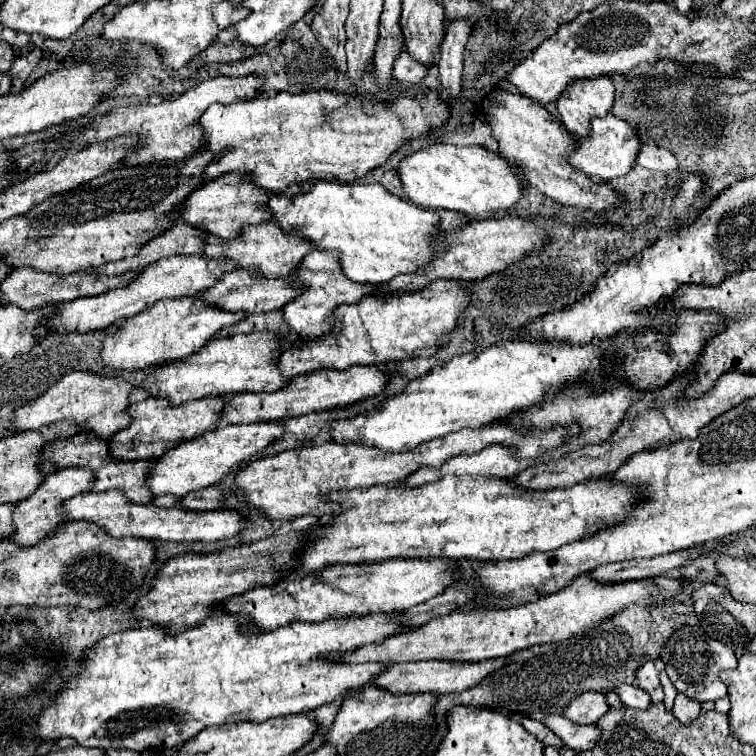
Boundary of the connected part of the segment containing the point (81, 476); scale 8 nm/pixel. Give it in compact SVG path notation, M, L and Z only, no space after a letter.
M66 468L66 470L58 470L58 472L50 472L44 482L40 482L40 486L36 488L34 494L30 494L28 498L16 502L14 506L14 514L16 516L16 526L12 530L12 534L4 540L14 542L18 546L34 546L38 544L44 536L48 536L50 532L54 532L54 528L60 528L58 524L58 502L62 502L64 498L82 494L90 490L90 472L86 472L86 468Z

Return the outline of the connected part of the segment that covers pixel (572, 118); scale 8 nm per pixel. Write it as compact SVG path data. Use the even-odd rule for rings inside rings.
M608 76L574 80L556 102L560 122L574 136L586 136L590 118L606 116L614 102L614 84Z

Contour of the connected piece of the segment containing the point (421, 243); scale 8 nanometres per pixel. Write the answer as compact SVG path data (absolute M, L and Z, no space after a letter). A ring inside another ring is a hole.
M318 180L308 192L300 192L296 196L288 194L270 196L270 200L264 204L264 210L272 214L272 222L278 224L286 236L298 236L310 242L318 250L340 252L340 270L346 278L354 282L366 282L366 284L388 282L398 274L416 272L418 266L426 264L434 254L430 242L434 240L436 234L438 216L426 208L416 206L410 200L386 192L384 186L380 184L360 184L360 182L340 184L340 182Z

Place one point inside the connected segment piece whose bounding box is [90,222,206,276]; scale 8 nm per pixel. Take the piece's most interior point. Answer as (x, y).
(181, 239)

